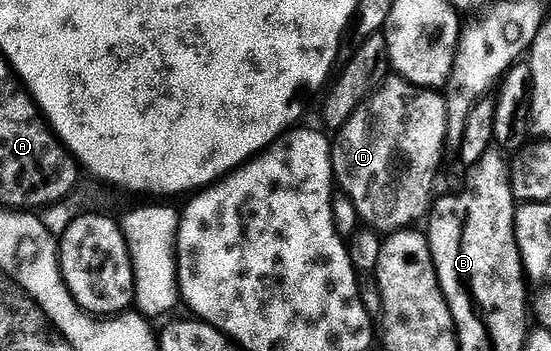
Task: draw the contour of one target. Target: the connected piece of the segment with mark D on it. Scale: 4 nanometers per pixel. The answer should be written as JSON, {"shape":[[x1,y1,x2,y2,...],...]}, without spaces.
{"shape":[[394,74,391,77,371,91,365,102,348,118,346,125,337,133,338,140,336,136,332,144,337,187,346,191,359,218,367,220,365,223,371,229,382,234,409,229,406,220,410,220,410,216,422,220,427,215,422,210,422,200,426,200,426,191,432,187,430,175,437,170,446,143,445,99,437,91,418,87,402,76]]}

